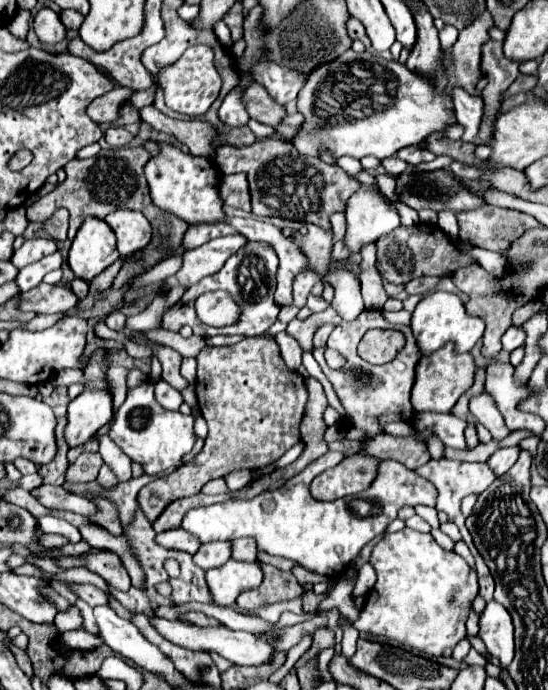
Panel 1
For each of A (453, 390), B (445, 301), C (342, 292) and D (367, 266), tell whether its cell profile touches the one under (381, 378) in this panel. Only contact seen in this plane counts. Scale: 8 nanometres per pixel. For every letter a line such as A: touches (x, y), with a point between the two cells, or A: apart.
A: touches (412, 386)
B: touches (415, 341)
C: touches (355, 319)
D: touches (373, 308)

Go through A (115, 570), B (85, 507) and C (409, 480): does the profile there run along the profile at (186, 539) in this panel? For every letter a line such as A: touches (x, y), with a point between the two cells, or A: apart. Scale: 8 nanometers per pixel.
A: apart
B: apart
C: touches (192, 534)

